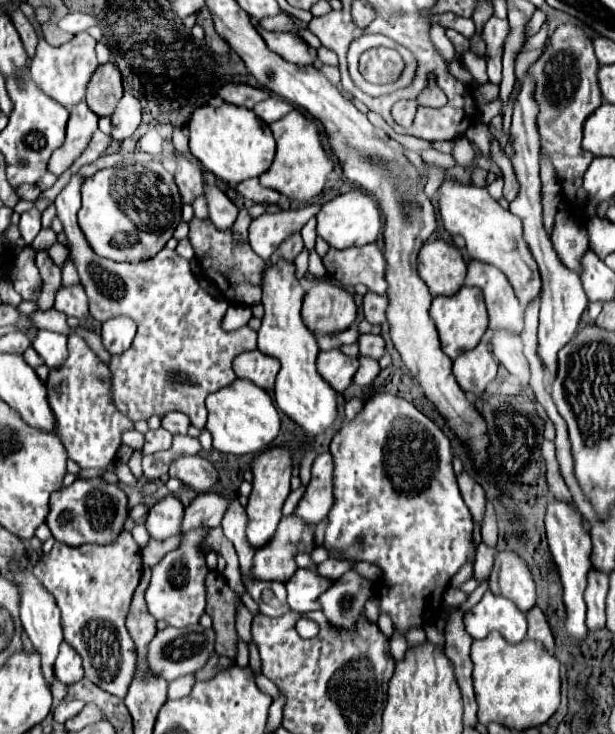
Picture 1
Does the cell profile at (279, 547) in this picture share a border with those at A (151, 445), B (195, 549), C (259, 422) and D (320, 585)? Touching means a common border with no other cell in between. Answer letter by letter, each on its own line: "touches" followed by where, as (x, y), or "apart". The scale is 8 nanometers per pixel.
A: apart
B: apart
C: apart
D: touches (291, 576)

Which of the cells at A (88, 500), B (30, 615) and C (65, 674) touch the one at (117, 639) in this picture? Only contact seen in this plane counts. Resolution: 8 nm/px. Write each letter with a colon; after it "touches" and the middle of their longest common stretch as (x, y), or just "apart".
A: touches (89, 543)
B: touches (53, 599)
C: touches (77, 655)

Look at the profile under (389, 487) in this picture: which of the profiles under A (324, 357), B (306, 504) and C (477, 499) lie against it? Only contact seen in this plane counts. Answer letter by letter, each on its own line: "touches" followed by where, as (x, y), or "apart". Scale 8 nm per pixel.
A: apart
B: touches (333, 483)
C: touches (464, 499)

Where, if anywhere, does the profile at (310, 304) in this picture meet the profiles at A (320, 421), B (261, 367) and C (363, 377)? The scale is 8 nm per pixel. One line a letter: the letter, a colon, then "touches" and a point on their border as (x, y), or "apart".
A: touches (300, 315)
B: apart
C: apart

